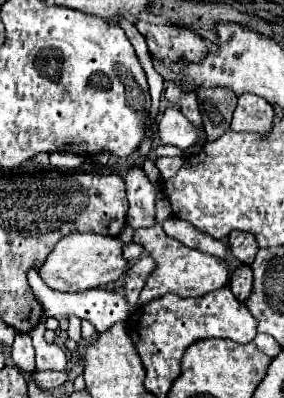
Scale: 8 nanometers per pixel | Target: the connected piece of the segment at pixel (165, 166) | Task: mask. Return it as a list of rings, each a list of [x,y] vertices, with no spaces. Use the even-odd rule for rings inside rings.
[[[176,156],[176,158],[158,158],[158,160],[156,160],[156,168],[160,170],[162,178],[166,180],[166,178],[174,176],[174,174],[180,170],[182,162],[184,162],[184,156]]]

